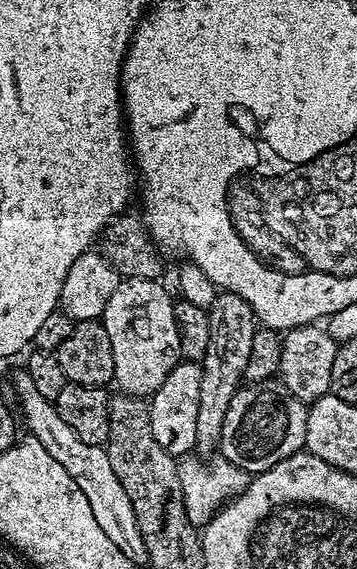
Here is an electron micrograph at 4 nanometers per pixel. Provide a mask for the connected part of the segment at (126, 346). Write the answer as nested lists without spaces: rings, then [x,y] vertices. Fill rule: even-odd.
[[[123,279],[109,297],[101,321],[113,345],[114,382],[128,395],[150,397],[180,362],[179,334],[175,320],[176,300],[162,282],[153,279]]]

